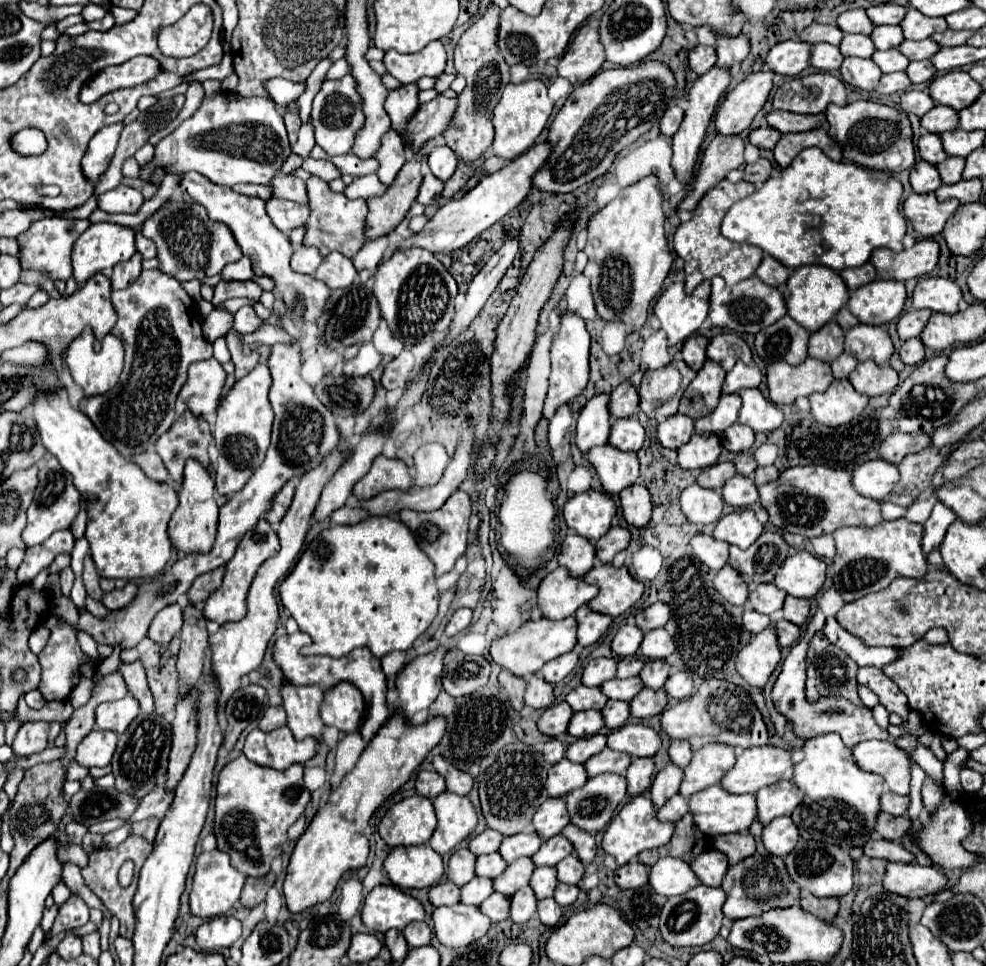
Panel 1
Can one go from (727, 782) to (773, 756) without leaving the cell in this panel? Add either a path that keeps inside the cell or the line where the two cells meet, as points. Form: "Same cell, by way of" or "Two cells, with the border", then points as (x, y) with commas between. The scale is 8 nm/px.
Same cell, by way of (752, 770)

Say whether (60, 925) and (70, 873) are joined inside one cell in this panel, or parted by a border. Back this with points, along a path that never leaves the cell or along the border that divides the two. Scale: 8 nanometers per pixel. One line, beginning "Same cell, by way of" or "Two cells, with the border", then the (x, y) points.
Two cells, with the border (72, 895), (77, 895), (77, 897), (81, 897), (81, 899), (83, 899), (83, 901), (88, 905), (90, 909)

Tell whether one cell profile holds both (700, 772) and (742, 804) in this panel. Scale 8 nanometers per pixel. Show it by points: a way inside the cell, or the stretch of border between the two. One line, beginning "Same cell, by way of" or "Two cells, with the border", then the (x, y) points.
Two cells, with the border (687, 798), (690, 798), (694, 793), (699, 793), (702, 789), (706, 789), (706, 787), (720, 784)

